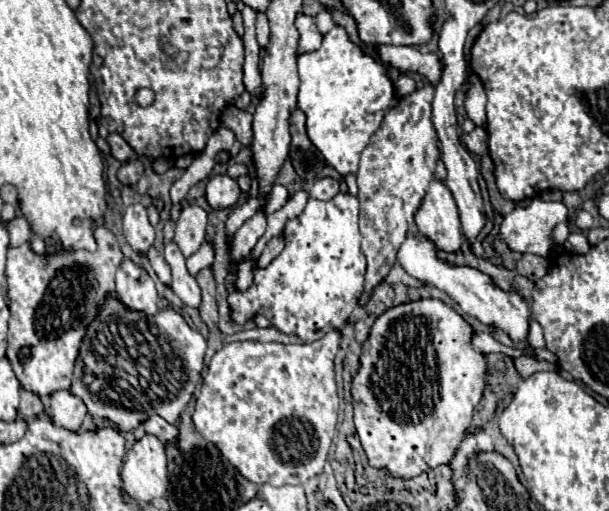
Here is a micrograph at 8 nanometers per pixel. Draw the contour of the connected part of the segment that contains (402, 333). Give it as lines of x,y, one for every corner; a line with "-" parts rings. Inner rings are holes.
438,298
404,302
376,318
362,346
360,370
352,380
354,424
372,468
384,470
392,478
416,478
452,460
486,388
488,362
482,352
472,350
474,336
476,330

